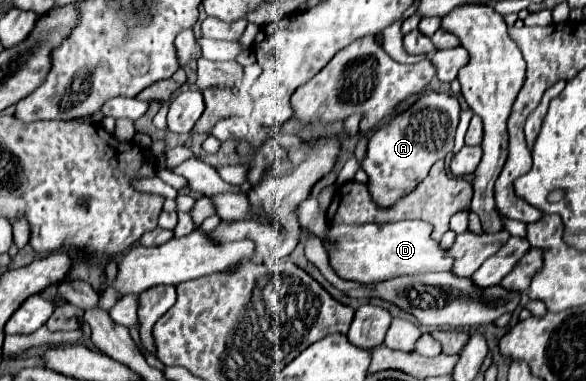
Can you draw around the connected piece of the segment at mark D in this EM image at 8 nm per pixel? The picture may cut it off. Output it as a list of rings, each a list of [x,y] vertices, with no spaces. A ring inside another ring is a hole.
[[[404,219],[398,223],[366,223],[366,225],[330,225],[328,237],[338,243],[338,247],[330,253],[330,265],[342,279],[354,279],[360,283],[382,283],[386,279],[398,275],[418,275],[420,271],[450,271],[454,259],[448,257],[448,249],[440,247],[440,241],[432,237],[434,227],[422,219]]]

